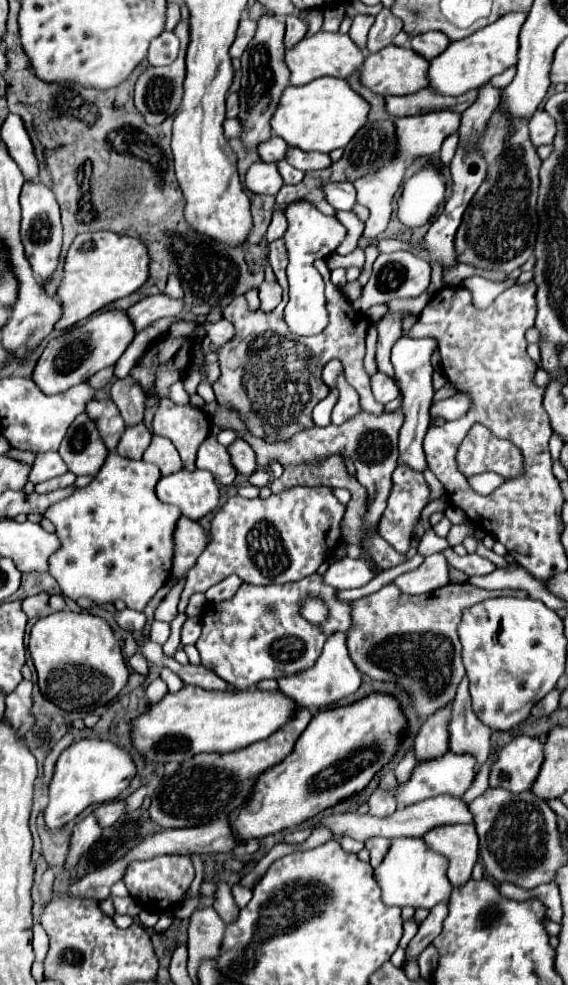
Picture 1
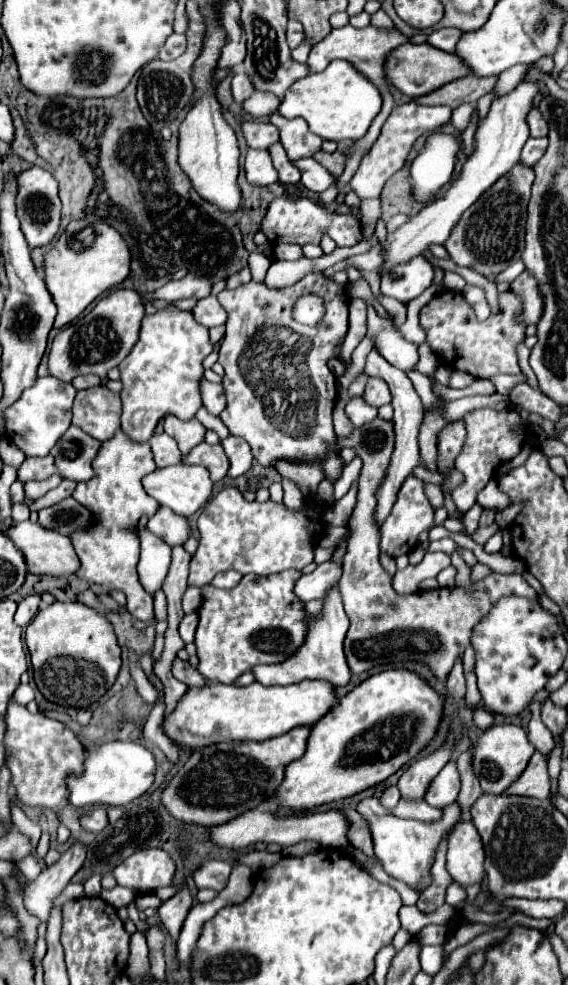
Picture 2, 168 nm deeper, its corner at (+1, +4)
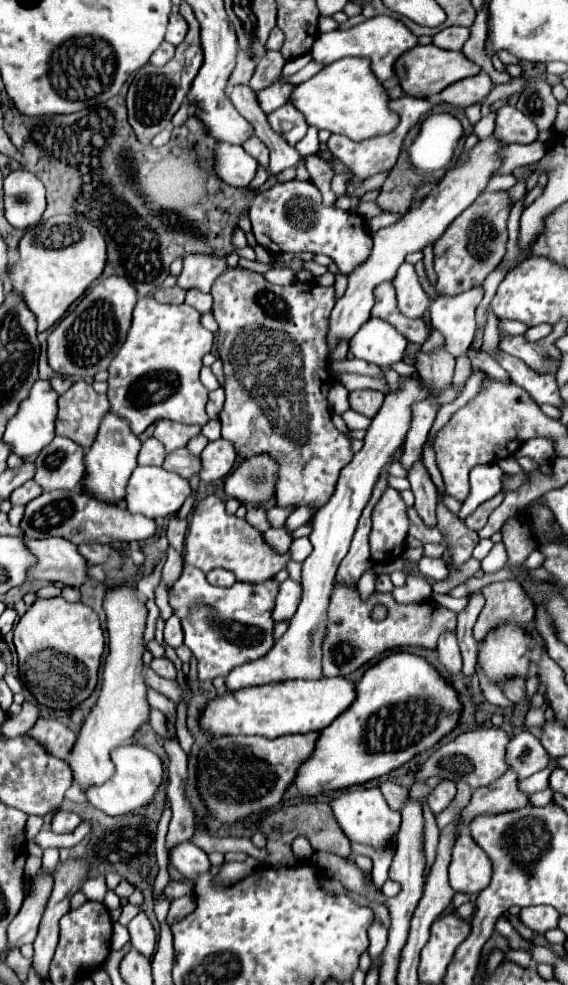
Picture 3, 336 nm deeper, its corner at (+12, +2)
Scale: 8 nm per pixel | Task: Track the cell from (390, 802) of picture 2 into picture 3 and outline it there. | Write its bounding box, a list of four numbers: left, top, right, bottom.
[379,782,409,812]

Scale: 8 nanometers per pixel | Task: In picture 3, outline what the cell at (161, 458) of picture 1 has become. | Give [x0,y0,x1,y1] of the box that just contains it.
[137,438,165,466]

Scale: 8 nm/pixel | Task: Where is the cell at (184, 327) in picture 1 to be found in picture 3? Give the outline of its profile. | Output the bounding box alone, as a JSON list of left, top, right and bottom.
[185,288,211,314]

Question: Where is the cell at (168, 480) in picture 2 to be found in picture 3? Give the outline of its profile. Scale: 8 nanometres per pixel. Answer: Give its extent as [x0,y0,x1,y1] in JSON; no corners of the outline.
[125,465,191,520]

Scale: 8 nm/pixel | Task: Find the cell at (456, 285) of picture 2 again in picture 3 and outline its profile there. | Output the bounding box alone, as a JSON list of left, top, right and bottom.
[327,136,503,352]

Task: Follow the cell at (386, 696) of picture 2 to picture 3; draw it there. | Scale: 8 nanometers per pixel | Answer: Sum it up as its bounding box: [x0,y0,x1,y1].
[295,652,463,796]

